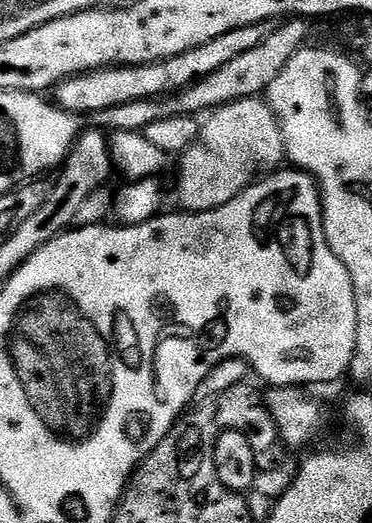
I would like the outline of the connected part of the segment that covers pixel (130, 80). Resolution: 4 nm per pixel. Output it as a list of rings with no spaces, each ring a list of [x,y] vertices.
[[[257,22],[244,28],[232,28],[232,32],[224,32],[224,36],[216,36],[216,40],[208,40],[208,44],[200,44],[200,48],[192,48],[188,52],[180,52],[180,56],[165,58],[162,62],[153,62],[143,66],[109,66],[105,70],[91,70],[89,74],[77,74],[75,78],[67,78],[56,87],[57,105],[69,114],[97,116],[108,108],[123,106],[129,102],[139,102],[153,98],[161,100],[179,90],[194,85],[202,78],[212,76],[212,72],[220,72],[224,64],[232,64],[236,56],[244,56],[244,52],[252,52],[276,29],[274,22]]]

